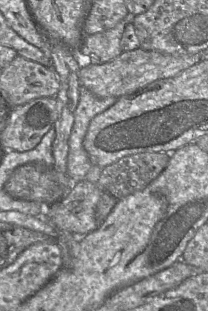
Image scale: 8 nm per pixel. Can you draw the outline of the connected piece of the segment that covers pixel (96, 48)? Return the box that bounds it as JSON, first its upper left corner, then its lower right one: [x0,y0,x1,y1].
[81,17,130,64]

